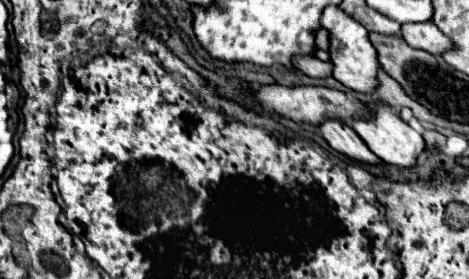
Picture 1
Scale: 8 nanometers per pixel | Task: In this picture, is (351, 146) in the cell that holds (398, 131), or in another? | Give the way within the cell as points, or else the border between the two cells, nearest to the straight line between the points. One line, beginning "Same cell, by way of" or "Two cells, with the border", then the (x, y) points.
Two cells, with the border (351, 125), (356, 134), (361, 138), (361, 141), (364, 141), (365, 145), (376, 156), (383, 158), (384, 162)

